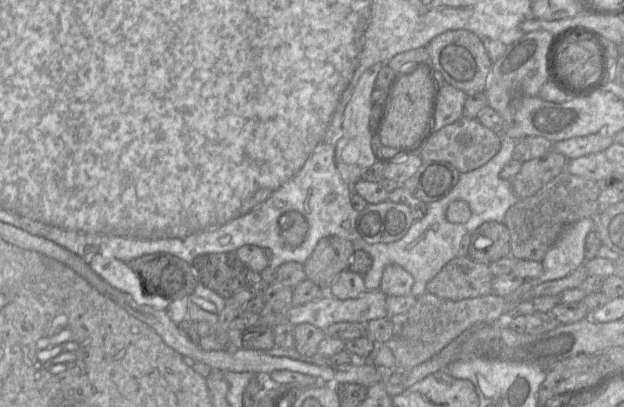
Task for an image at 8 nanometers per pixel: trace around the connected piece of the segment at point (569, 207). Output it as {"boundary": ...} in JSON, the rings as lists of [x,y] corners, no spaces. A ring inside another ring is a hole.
{"boundary":[[[562,172],[536,194],[518,200],[505,214],[503,224],[510,235],[510,256],[515,260],[541,262],[562,231],[577,221],[594,218],[602,185],[596,181]]]}

